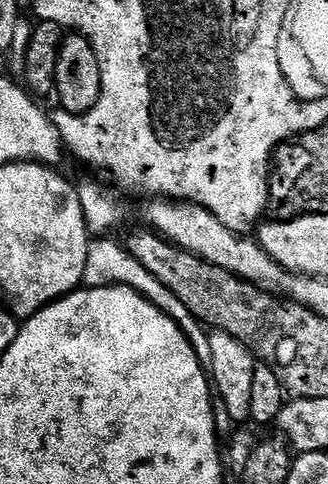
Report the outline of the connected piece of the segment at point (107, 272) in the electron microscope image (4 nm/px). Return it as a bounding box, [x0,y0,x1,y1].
[82,239,214,367]

